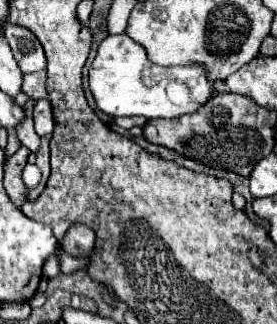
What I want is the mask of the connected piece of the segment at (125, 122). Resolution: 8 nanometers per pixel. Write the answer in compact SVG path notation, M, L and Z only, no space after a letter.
M133 116L133 117L115 117L113 123L116 126L130 130L134 126L142 127L148 120L145 117Z

